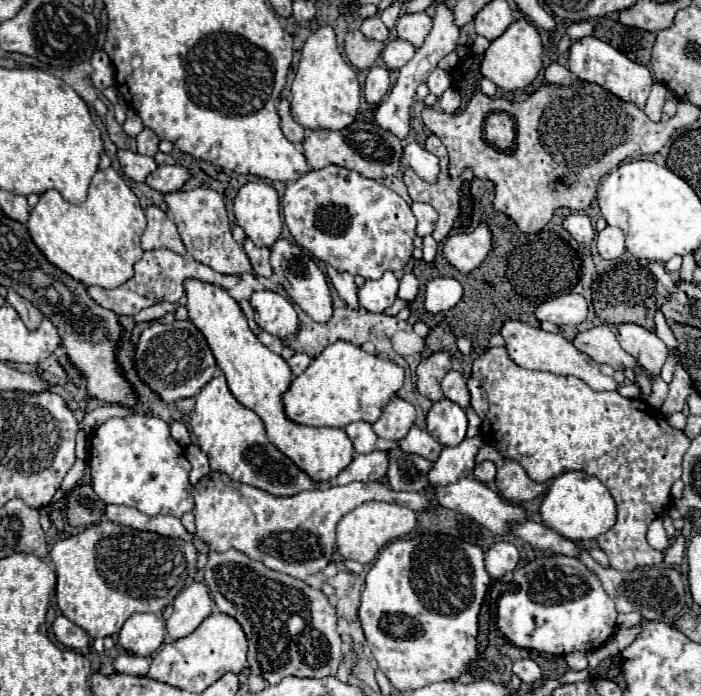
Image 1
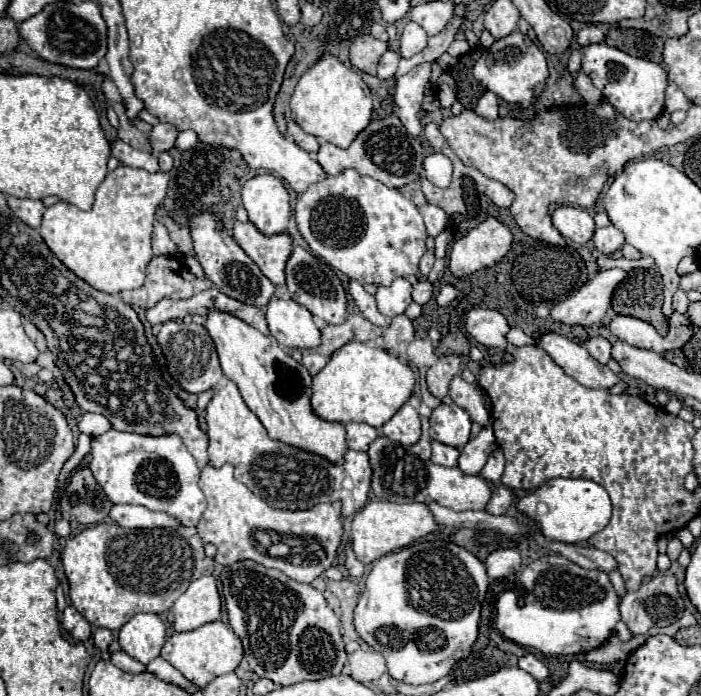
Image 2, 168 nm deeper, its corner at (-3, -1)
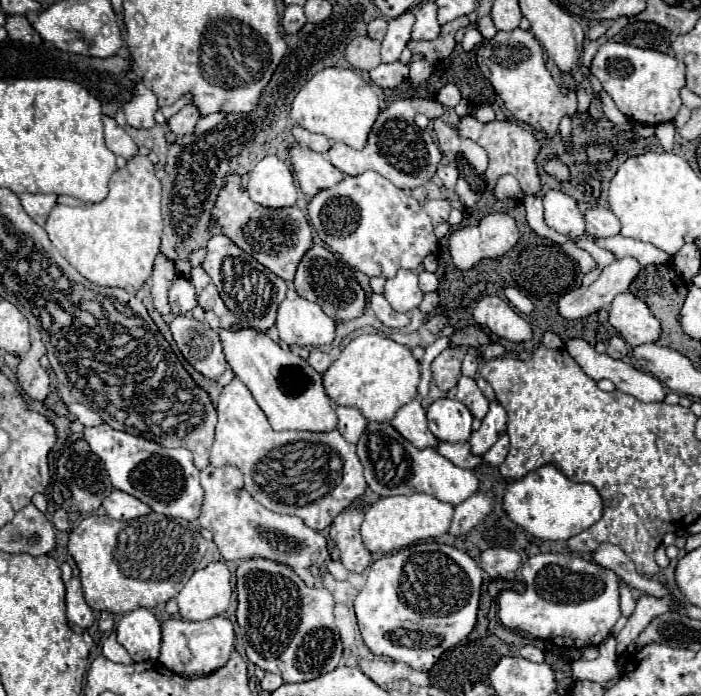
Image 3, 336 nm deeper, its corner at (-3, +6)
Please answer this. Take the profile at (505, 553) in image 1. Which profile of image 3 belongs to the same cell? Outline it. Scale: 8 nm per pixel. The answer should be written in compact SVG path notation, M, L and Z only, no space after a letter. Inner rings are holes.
M487 548L481 552L481 568L491 578L505 578L509 572L515 572L521 566L517 552L507 548Z

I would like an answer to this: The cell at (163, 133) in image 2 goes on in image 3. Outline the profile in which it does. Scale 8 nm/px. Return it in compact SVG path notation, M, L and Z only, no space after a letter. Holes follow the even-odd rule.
M189 104L189 106L185 106L181 112L177 112L175 116L169 118L169 128L171 128L171 132L175 132L175 134L179 134L179 136L183 136L183 134L193 134L199 118L201 118L199 108L193 106L193 104Z

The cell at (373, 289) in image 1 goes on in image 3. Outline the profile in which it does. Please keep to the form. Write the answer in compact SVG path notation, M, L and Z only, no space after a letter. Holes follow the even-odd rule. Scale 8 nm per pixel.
M399 270L393 278L387 280L385 298L397 312L415 310L423 300L423 292L417 284L417 274L413 274L411 270Z

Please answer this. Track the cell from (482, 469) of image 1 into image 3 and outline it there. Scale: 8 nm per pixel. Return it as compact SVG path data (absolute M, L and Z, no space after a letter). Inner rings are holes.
M501 434L501 438L483 454L483 462L489 466L499 466L509 454L509 436Z

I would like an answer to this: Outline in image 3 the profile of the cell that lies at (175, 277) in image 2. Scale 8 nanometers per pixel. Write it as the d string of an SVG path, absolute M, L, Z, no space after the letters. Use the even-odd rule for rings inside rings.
M179 276L175 280L175 284L169 290L169 304L171 313L175 314L175 316L185 314L185 312L189 312L189 310L193 310L197 306L193 284L187 278Z

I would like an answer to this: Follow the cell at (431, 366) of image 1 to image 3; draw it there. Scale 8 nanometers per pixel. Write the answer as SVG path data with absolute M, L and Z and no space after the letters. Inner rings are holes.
M447 348L431 362L433 380L439 386L439 390L449 392L457 386L457 380L461 378L463 356L465 352L461 348Z

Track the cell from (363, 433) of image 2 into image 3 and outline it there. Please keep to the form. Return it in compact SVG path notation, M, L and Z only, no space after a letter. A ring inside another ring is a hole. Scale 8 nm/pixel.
M337 406L335 408L337 412L337 430L341 432L341 436L347 440L347 442L357 442L357 438L363 434L365 426L367 426L367 420L363 418L363 414L353 408L353 406Z

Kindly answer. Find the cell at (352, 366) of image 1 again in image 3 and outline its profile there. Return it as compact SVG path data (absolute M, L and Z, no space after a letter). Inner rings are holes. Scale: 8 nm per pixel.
M361 334L345 346L341 356L323 374L323 386L335 404L355 406L367 420L387 422L401 406L417 396L419 378L419 362L409 346L381 334Z

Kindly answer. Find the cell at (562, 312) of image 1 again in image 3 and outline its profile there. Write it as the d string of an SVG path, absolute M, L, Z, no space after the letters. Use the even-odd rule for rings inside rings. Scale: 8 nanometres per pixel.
M621 258L611 262L601 270L599 278L589 288L581 286L577 290L567 292L559 300L561 316L575 320L575 318L585 318L593 312L599 312L601 308L609 306L617 294L629 290L639 270L641 270L641 264L635 258Z

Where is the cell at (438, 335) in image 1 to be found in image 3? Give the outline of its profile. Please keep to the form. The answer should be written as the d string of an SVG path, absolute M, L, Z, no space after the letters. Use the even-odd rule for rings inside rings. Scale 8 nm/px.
M469 326L465 330L459 330L451 336L451 346L467 346L467 348L481 348L491 344L489 336L479 326Z

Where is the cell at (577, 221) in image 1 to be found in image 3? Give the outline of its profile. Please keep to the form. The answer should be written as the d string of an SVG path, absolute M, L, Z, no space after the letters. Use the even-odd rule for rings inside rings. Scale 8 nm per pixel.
M547 190L543 196L545 224L559 234L569 238L579 238L585 232L583 212L577 208L575 198L563 194L561 190Z

